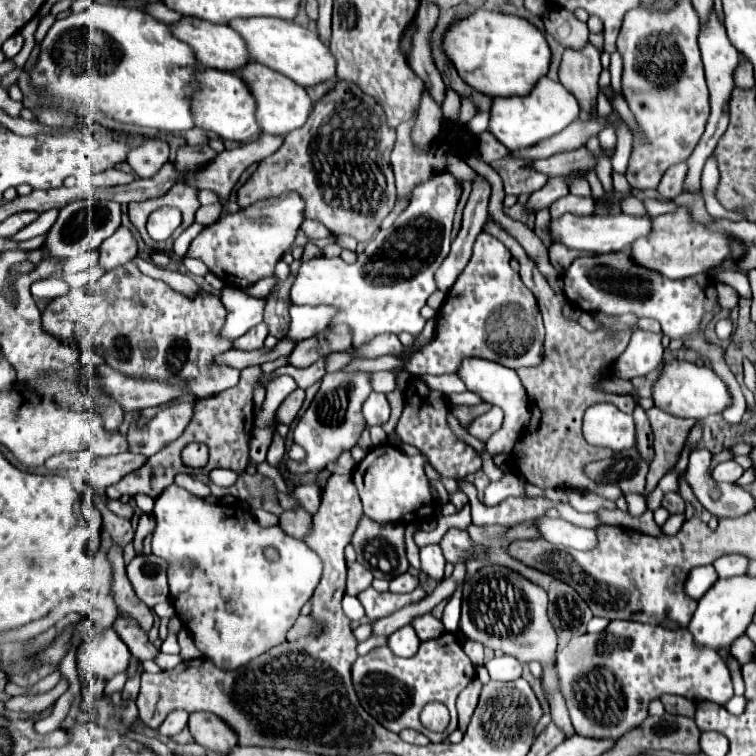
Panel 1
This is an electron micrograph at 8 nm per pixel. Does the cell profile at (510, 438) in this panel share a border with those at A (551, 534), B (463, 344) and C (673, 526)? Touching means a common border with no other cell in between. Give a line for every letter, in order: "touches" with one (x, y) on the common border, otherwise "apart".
A: apart
B: touches (486, 359)
C: apart

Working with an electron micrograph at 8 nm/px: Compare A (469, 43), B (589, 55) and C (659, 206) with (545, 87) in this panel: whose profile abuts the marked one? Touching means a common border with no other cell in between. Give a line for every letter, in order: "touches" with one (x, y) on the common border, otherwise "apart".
A: touches (521, 95)
B: touches (571, 93)
C: apart

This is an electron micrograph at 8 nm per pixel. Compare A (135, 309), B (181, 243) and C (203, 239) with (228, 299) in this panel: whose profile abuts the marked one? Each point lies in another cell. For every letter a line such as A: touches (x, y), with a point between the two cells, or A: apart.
A: touches (223, 323)
B: apart
C: touches (234, 286)

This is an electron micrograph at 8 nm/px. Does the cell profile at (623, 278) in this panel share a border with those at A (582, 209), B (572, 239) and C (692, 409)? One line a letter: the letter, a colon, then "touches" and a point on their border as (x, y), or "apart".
A: apart
B: touches (609, 252)
C: touches (727, 386)

